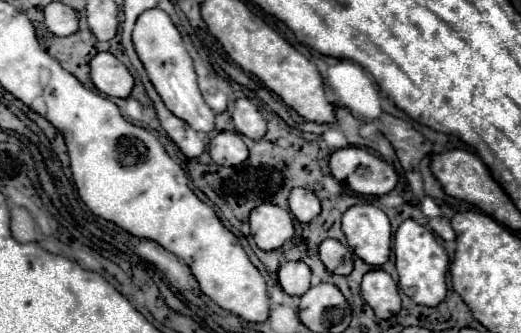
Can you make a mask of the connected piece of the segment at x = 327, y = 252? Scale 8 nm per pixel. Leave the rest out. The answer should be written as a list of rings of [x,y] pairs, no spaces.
[[[324,239],[318,249],[320,261],[330,273],[348,275],[352,271],[352,253],[346,245],[342,245],[336,239]]]

